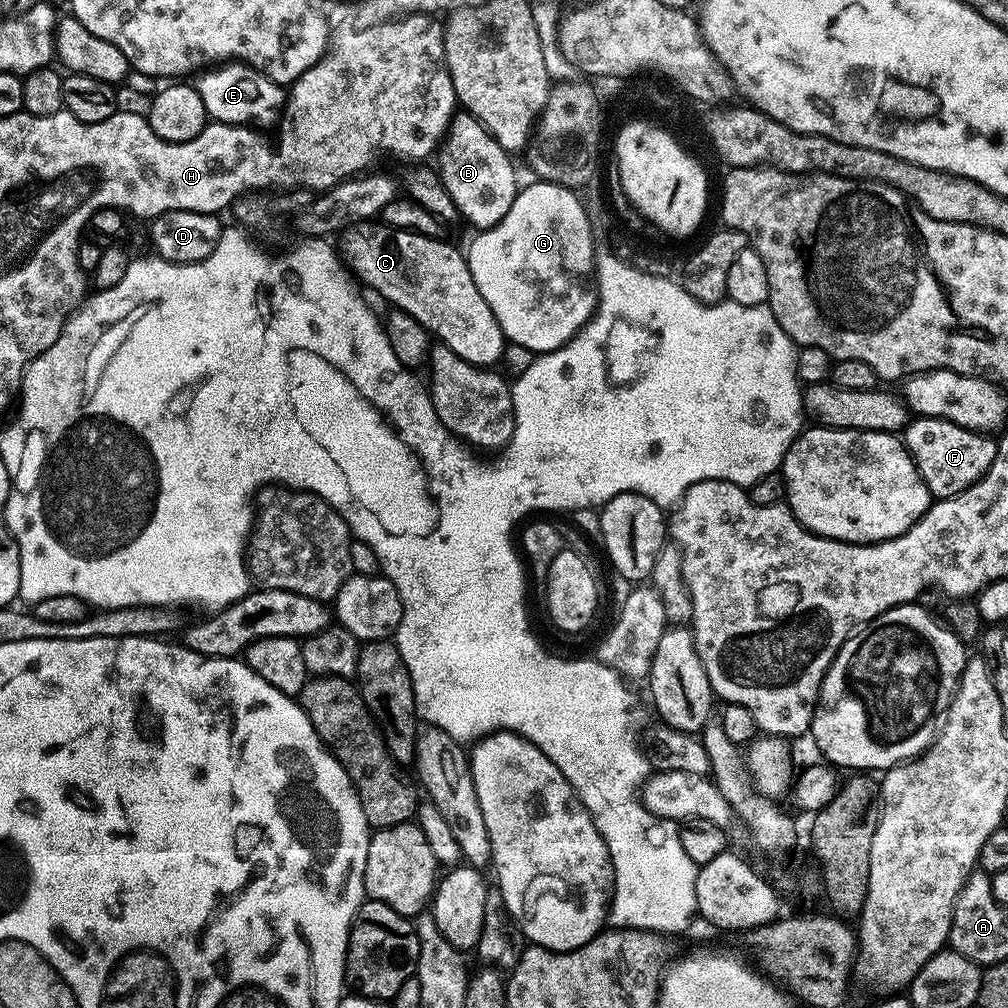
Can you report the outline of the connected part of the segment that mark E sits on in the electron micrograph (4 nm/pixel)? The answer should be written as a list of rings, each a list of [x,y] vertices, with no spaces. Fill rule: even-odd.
[[[228,62],[223,66],[209,67],[200,74],[201,76],[194,80],[194,87],[213,121],[256,126],[259,125],[259,120],[267,118],[268,112],[274,111],[275,108],[276,111],[283,109],[286,99],[285,89],[249,64]]]

